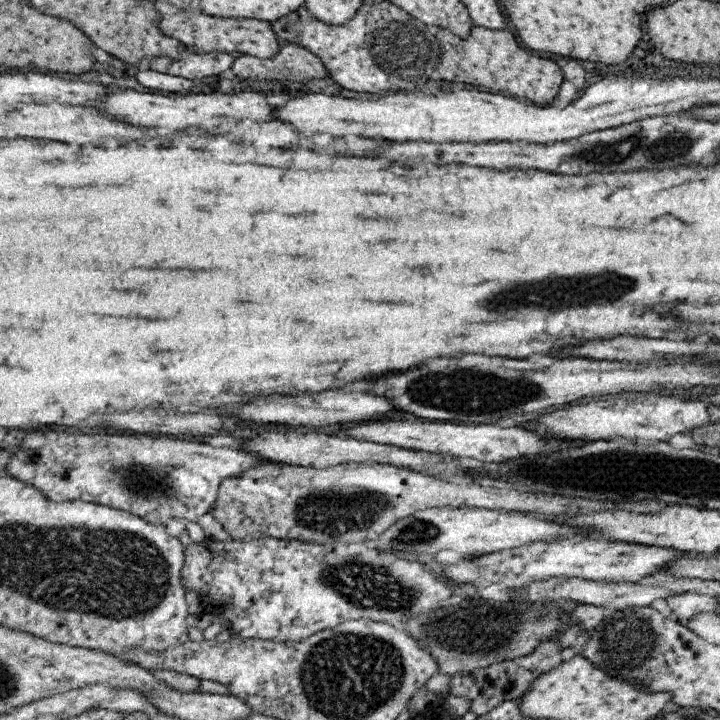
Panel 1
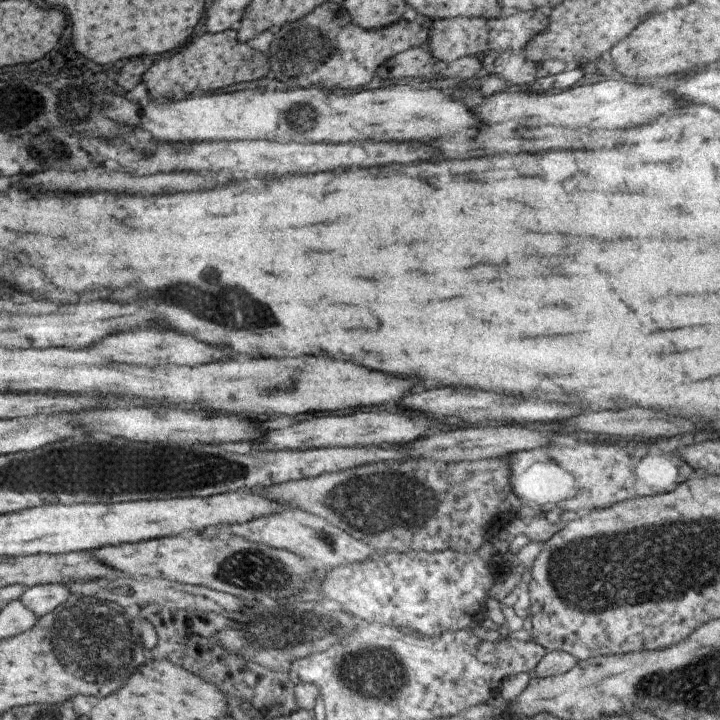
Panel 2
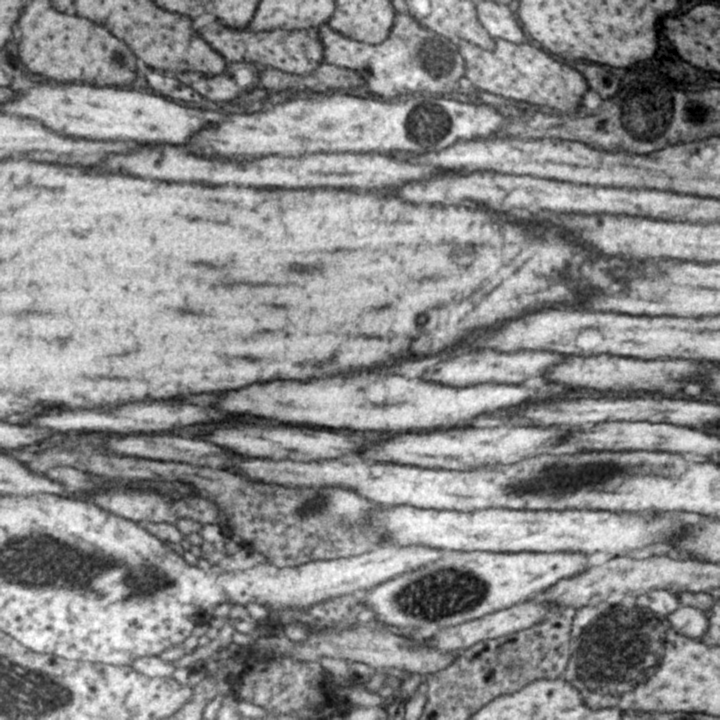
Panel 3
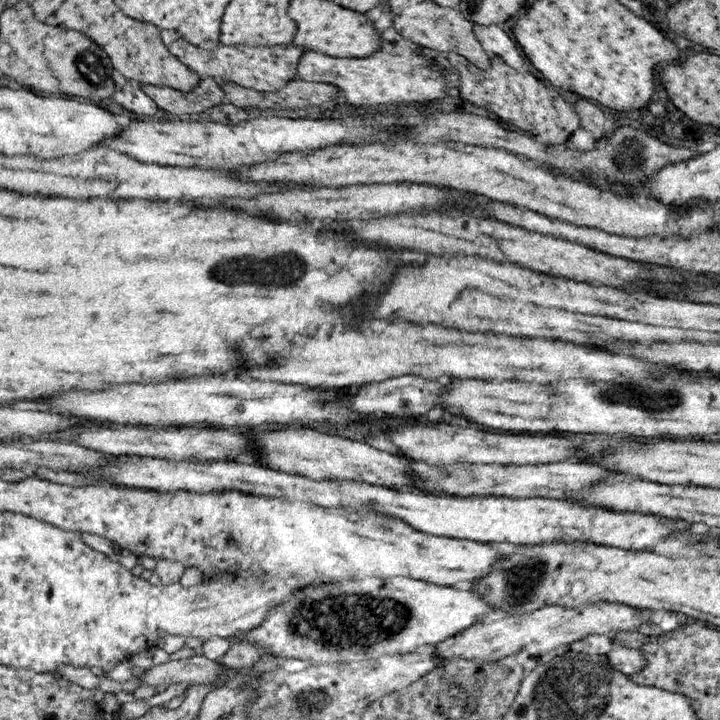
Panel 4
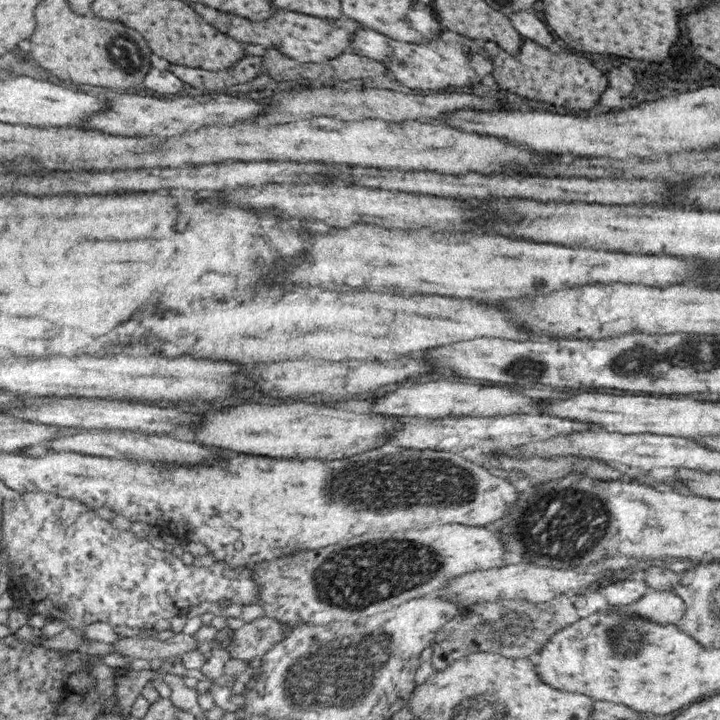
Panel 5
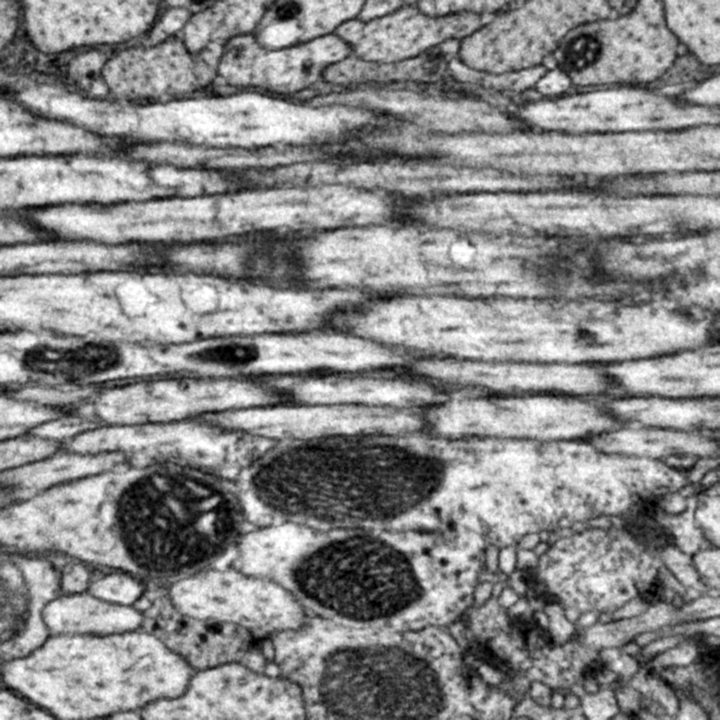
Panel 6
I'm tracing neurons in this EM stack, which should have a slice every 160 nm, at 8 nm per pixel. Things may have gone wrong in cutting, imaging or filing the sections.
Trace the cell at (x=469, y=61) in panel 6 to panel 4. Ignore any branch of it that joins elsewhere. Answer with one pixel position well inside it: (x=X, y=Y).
(x=141, y=52)

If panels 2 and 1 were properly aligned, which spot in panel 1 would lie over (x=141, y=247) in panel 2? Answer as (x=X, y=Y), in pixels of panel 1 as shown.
(x=578, y=247)

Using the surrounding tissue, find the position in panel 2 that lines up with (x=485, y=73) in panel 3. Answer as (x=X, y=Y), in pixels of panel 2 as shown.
(x=233, y=66)

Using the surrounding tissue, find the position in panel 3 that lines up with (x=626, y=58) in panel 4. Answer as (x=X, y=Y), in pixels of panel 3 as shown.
(x=641, y=16)

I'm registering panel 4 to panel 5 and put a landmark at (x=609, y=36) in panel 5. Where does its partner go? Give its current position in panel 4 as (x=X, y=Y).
(x=595, y=79)

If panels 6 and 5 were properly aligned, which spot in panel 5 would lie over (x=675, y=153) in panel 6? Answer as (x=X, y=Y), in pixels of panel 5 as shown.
(x=48, y=154)

